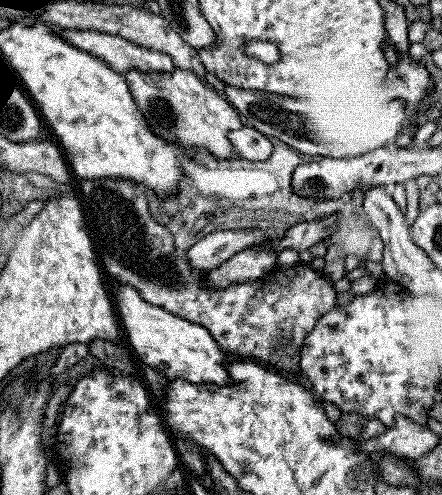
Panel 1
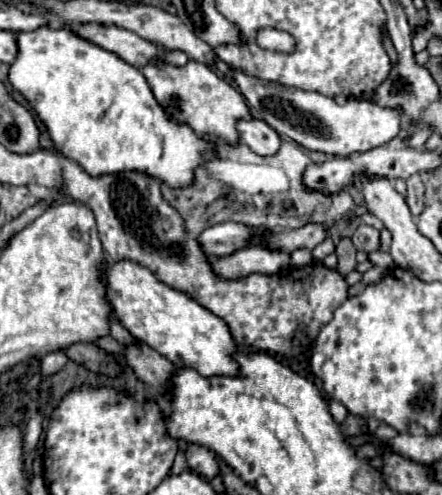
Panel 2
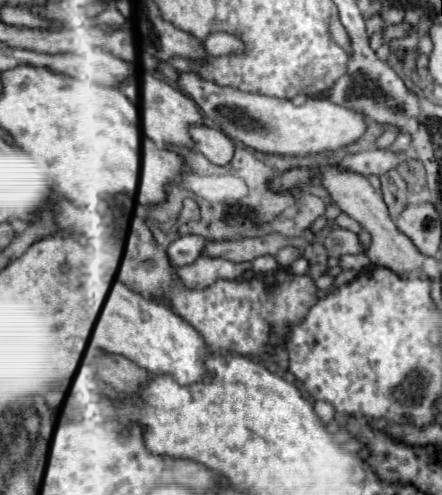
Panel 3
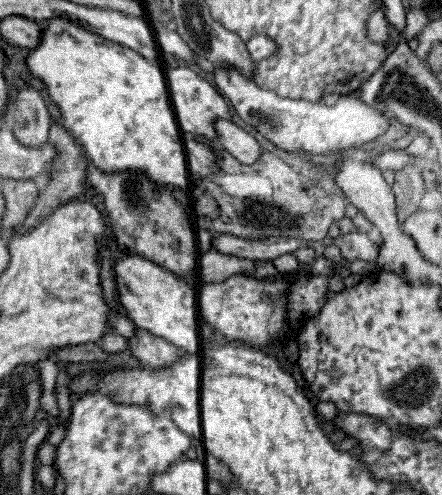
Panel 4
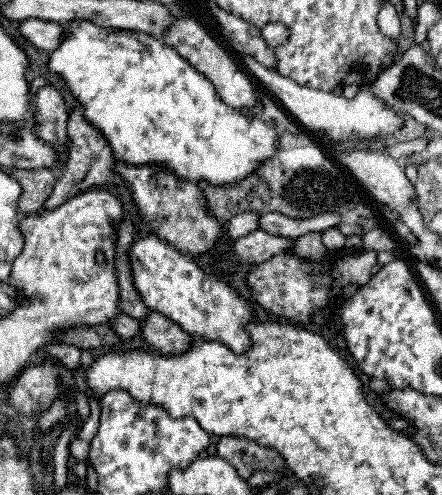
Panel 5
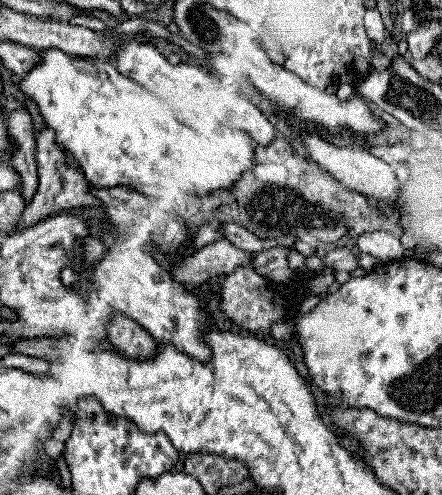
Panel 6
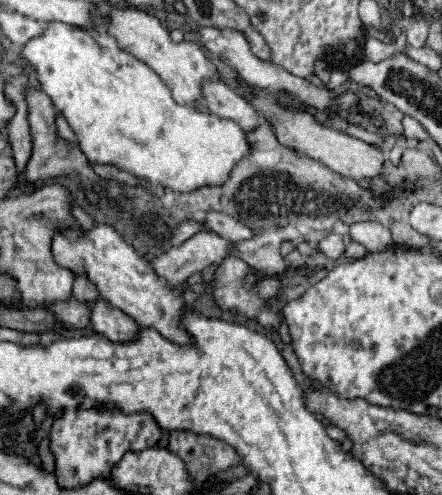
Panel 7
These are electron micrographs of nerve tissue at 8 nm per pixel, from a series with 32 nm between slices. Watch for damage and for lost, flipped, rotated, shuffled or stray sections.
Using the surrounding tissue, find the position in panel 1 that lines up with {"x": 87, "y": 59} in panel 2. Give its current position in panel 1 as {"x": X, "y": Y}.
{"x": 61, "y": 61}

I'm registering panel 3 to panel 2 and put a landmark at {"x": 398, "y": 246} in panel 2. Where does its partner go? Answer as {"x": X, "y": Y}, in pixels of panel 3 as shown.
{"x": 376, "y": 247}

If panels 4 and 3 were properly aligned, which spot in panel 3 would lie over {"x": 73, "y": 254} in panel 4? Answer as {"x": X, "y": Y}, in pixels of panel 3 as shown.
{"x": 51, "y": 283}

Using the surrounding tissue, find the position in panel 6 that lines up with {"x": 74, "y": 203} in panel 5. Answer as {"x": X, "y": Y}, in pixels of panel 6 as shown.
{"x": 43, "y": 227}

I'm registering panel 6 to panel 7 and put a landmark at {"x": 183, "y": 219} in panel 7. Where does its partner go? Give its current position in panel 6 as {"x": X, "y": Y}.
{"x": 197, "y": 226}

